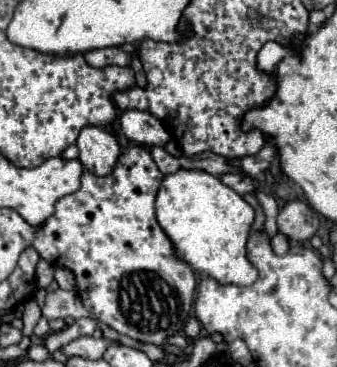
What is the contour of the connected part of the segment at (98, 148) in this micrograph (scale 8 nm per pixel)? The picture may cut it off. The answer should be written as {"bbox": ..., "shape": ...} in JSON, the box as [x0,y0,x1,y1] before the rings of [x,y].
{"bbox":[76,127,120,175],"shape":[[[84,127],[76,139],[80,163],[94,175],[110,175],[120,155],[118,141],[100,127]]]}

